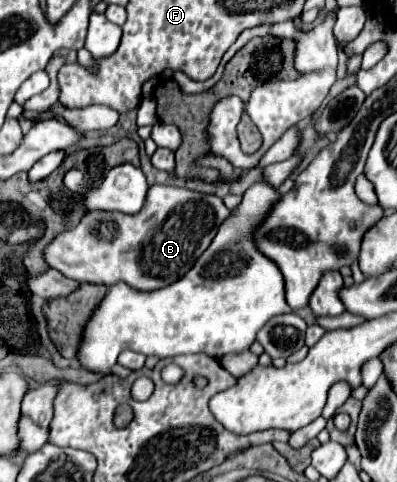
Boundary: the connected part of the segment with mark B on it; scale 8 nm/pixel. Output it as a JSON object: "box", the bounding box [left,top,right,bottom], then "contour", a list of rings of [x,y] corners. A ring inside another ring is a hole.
{"box":[44,184,230,292],"contour":[[[154,184],[148,188],[146,202],[140,212],[128,216],[122,212],[86,212],[80,224],[72,230],[66,230],[58,234],[46,248],[44,248],[44,260],[48,266],[56,268],[70,280],[78,282],[90,282],[90,284],[116,284],[126,282],[136,290],[148,292],[156,288],[164,288],[178,278],[182,278],[194,262],[202,256],[202,252],[212,244],[220,224],[230,216],[230,210],[224,206],[222,198],[216,194],[204,194],[196,192],[184,186],[166,186],[166,184]]]}

